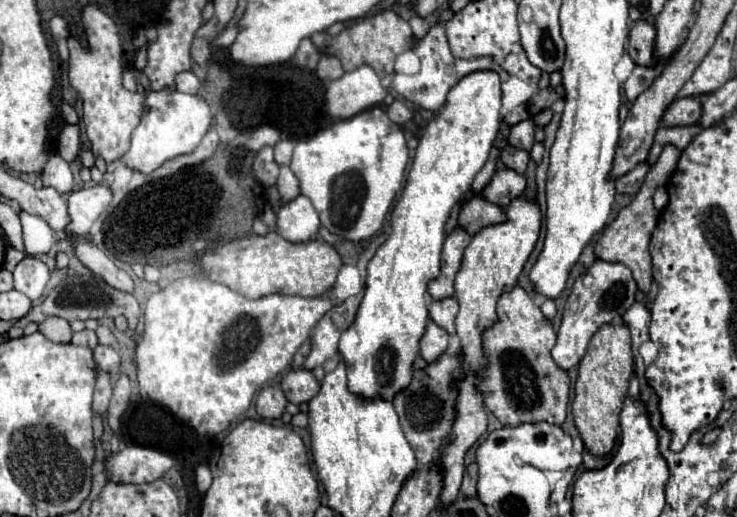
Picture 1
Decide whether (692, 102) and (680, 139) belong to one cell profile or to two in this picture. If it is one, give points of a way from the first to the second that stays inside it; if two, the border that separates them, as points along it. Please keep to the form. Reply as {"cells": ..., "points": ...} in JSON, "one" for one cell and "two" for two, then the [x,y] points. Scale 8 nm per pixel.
{"cells":"two","points":[[663,124],[666,127],[673,127],[688,126],[691,124],[699,123]]}

